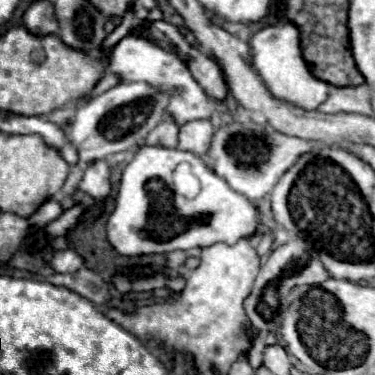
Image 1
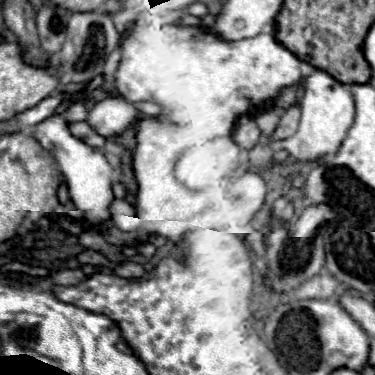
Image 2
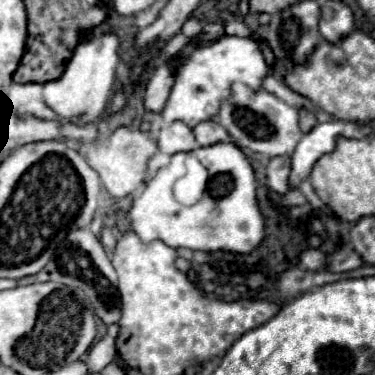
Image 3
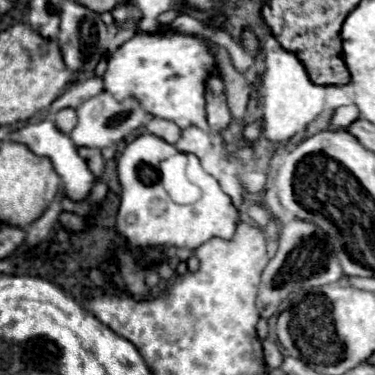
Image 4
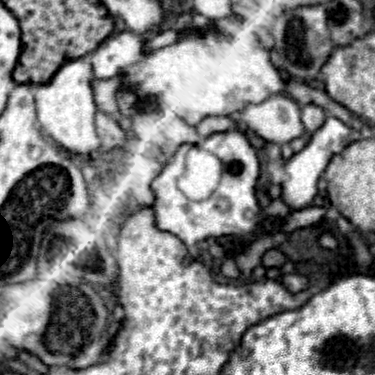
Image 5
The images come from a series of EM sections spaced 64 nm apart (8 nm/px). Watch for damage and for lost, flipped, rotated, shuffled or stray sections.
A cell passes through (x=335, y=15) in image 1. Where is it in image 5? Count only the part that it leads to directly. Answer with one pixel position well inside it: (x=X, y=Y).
(x=56, y=1)

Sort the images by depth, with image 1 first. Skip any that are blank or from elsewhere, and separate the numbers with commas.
1, 3, 4, 5, 2

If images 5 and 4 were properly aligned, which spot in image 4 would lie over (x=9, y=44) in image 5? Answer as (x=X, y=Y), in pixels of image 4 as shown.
(x=353, y=46)

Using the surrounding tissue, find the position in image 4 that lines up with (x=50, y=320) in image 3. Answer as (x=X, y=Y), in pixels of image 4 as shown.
(x=324, y=320)

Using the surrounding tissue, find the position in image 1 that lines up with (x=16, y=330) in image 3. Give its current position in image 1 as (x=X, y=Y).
(x=358, y=330)

